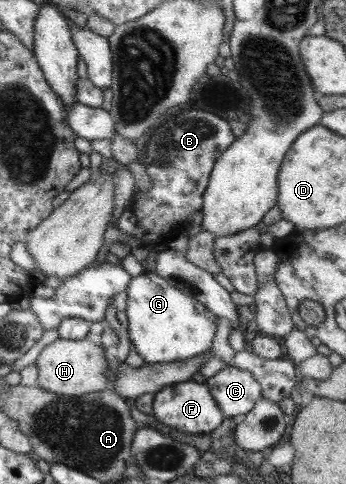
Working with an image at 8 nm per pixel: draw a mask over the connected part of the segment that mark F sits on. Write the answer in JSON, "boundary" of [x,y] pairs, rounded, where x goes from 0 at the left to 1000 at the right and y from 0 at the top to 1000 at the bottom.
{"boundary":[[[555,783],[529,789],[477,795],[442,820],[439,851],[434,853],[457,872],[503,882],[532,895],[592,895],[618,890],[647,860],[618,822],[607,816],[592,791],[561,789]]]}

